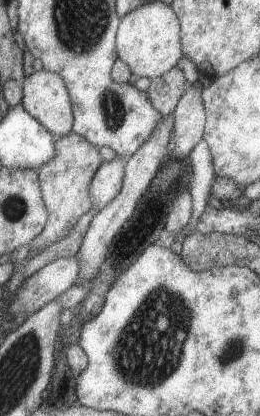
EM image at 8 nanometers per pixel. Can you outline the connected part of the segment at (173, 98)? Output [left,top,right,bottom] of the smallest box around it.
[147,66,189,116]

